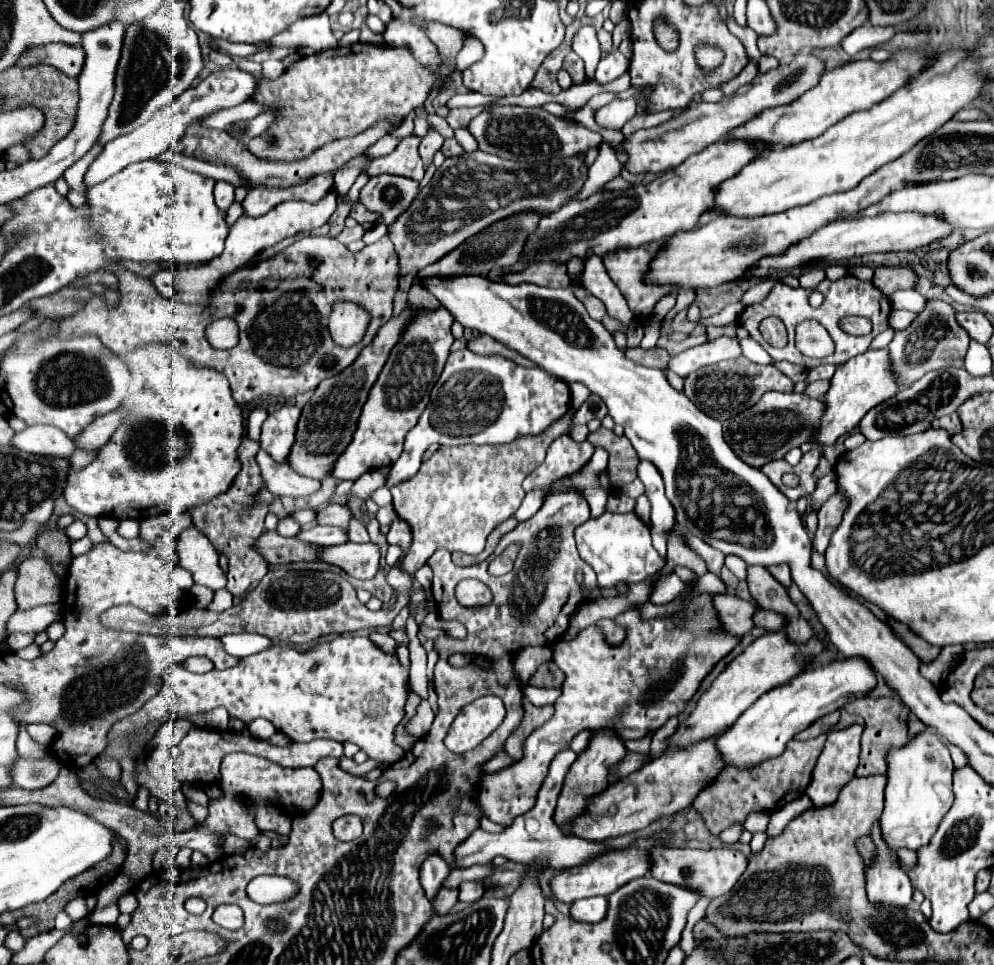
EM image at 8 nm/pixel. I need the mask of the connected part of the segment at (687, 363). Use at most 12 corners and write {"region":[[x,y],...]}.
{"region":[[718,336],[674,356],[668,368],[688,376],[702,366],[740,358],[736,336]]}

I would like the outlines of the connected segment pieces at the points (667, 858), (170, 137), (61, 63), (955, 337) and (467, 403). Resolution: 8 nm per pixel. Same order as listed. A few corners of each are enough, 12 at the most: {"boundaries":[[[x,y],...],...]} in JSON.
{"boundaries":[[[658,848],[650,876],[718,898],[748,866],[734,848]],[[224,68],[108,142],[86,188],[174,148],[202,116],[250,100],[258,80]],[[62,42],[34,46],[16,66],[48,64],[78,76],[84,64],[82,46]],[[928,300],[890,342],[902,388],[962,368],[970,336],[954,308]],[[450,352],[390,466],[432,444],[510,444],[568,410],[568,384],[502,356]]]}

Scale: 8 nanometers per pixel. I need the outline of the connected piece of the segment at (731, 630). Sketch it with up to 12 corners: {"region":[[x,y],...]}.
{"region":[[714,594],[714,612],[726,634],[744,636],[754,628],[750,602]]}

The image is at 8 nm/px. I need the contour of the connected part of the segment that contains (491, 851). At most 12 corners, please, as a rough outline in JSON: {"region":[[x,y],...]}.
{"region":[[560,752],[536,806],[498,834],[474,830],[456,868],[504,856],[544,868],[582,866],[616,850],[564,836],[556,798],[576,754]]}

